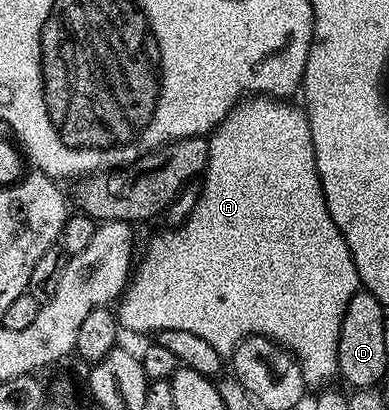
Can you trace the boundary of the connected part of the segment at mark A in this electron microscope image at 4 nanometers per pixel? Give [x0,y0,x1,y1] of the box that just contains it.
[118,94,362,390]

